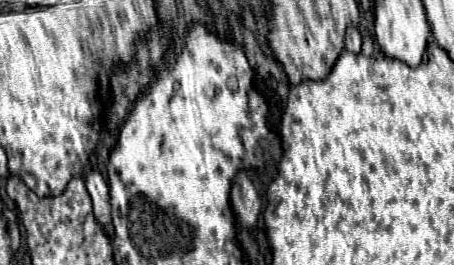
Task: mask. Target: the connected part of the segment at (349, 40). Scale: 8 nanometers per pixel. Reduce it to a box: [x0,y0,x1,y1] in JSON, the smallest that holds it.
[344,26,362,54]

